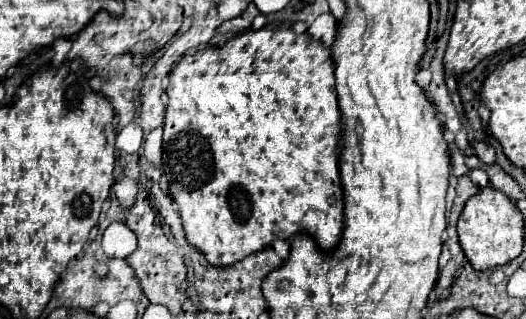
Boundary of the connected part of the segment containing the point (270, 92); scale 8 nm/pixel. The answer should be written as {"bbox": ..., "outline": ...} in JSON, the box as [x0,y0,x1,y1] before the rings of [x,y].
{"bbox":[163,27,343,267],"outline":[[[263,27],[259,31],[243,31],[227,41],[225,47],[217,49],[207,45],[205,49],[197,51],[195,55],[185,55],[179,65],[169,75],[167,87],[167,115],[165,115],[165,133],[163,133],[163,173],[169,179],[171,197],[179,205],[181,223],[185,229],[185,237],[189,245],[199,249],[215,267],[229,267],[251,253],[259,253],[259,249],[269,247],[275,239],[291,239],[293,235],[309,235],[321,251],[331,251],[341,241],[343,231],[343,189],[339,177],[339,147],[343,137],[341,125],[341,111],[337,105],[335,93],[335,63],[331,51],[321,43],[311,39],[307,33],[297,35],[291,27]]]}

